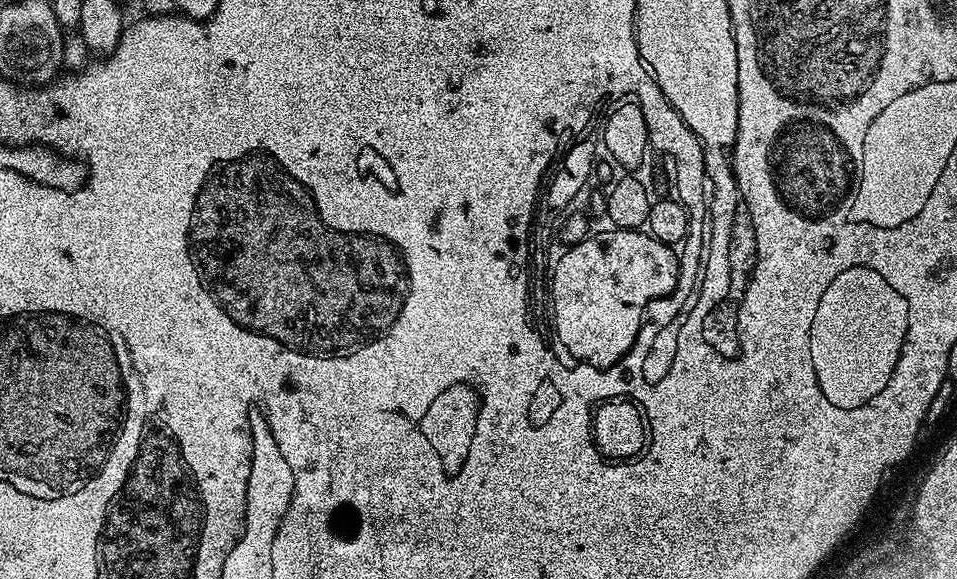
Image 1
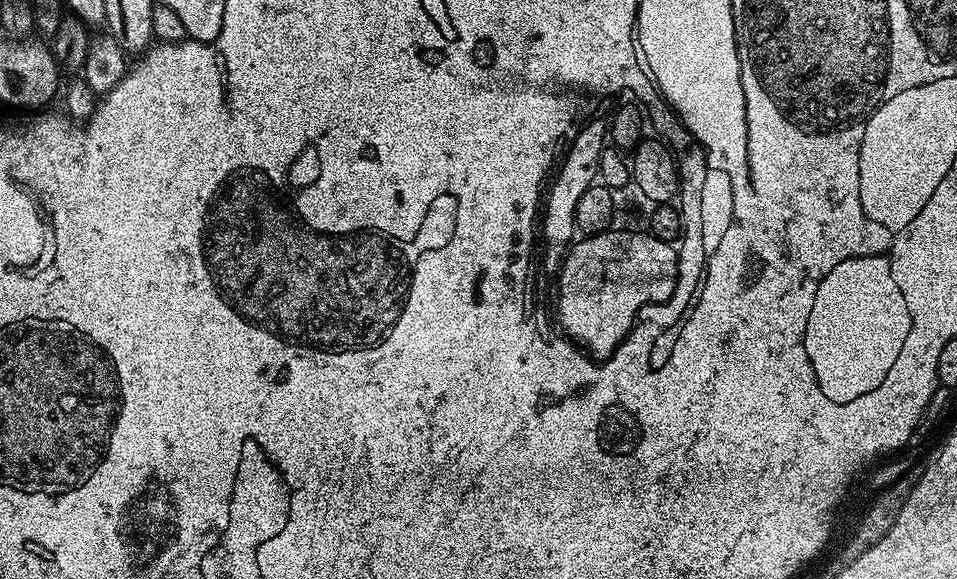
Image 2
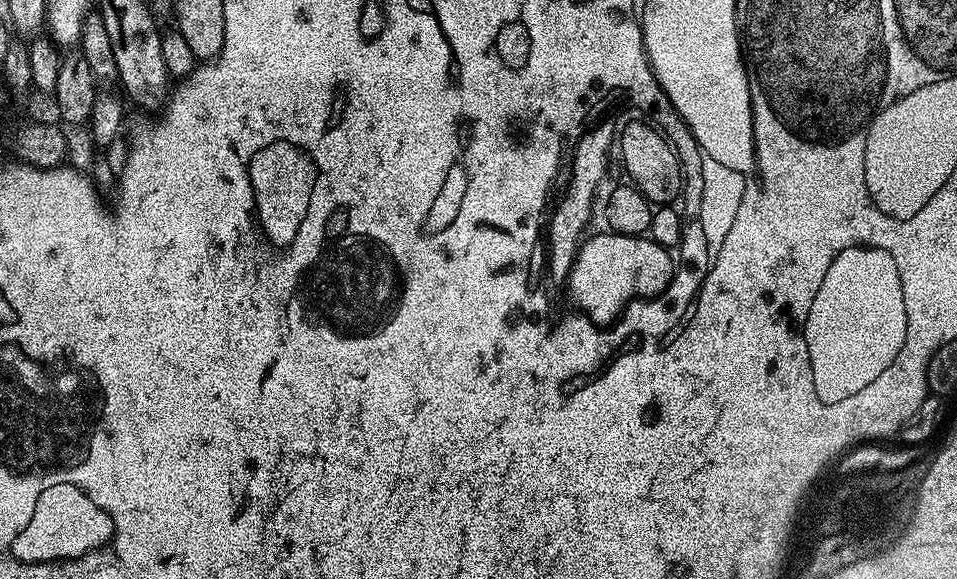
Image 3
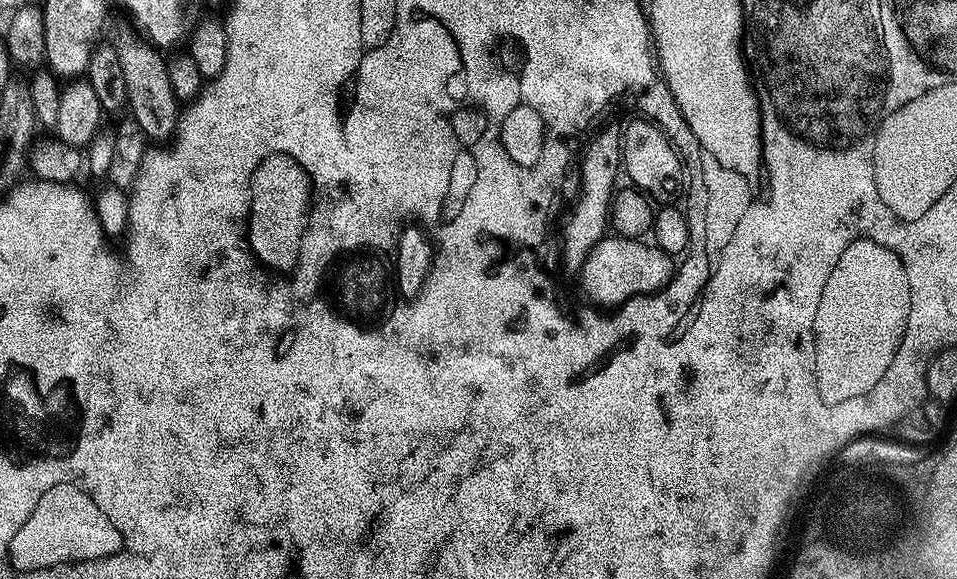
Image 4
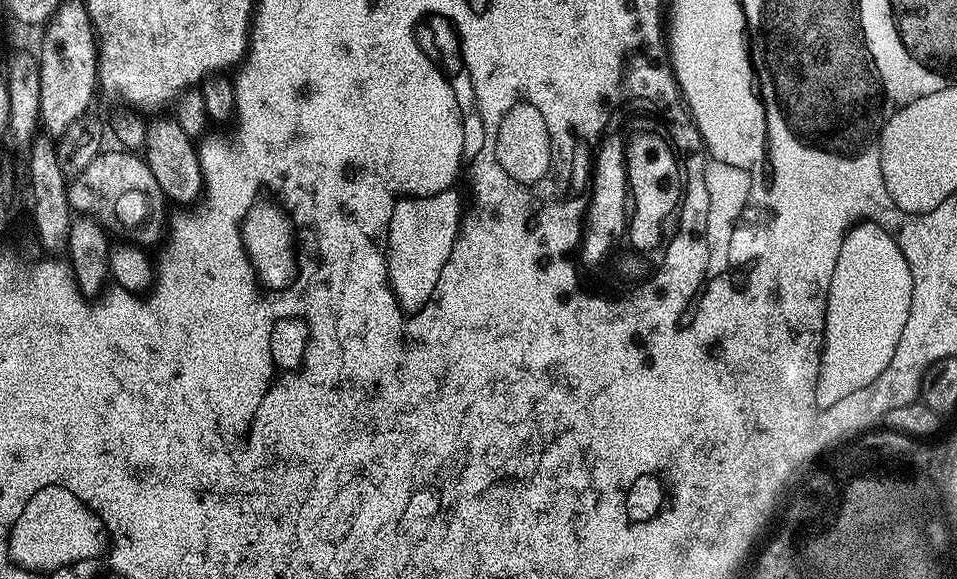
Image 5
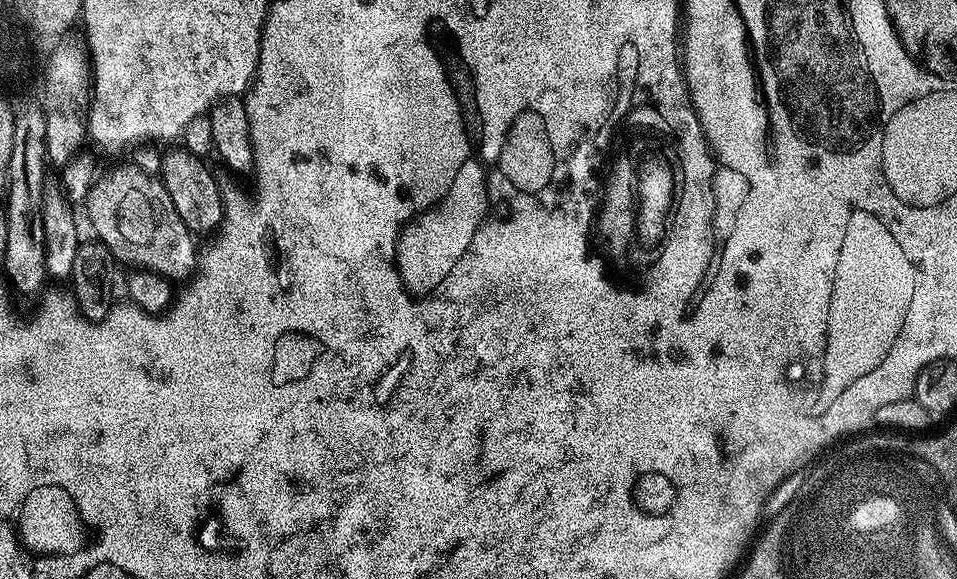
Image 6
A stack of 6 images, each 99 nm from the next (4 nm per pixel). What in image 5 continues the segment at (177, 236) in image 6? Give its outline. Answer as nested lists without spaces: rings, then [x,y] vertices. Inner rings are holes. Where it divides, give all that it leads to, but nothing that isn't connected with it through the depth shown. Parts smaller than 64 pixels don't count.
[[[101,151],[74,177],[67,181],[69,206],[76,214],[89,214],[105,229],[113,228],[121,237],[140,246],[161,239],[166,228],[166,197],[158,186],[158,178],[150,170],[147,159],[135,151]]]

